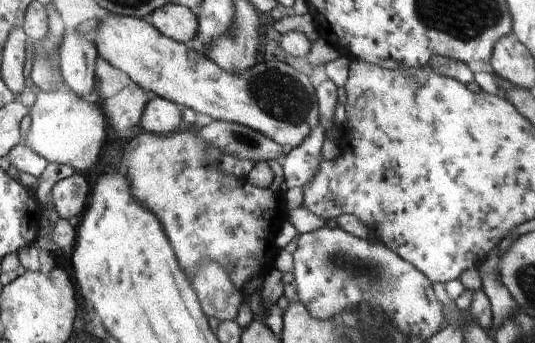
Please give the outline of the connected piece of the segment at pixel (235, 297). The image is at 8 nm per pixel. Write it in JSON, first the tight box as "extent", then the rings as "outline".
{"extent":[191,259,244,321],"outline":[[[203,259],[192,276],[191,287],[198,297],[203,313],[220,321],[235,321],[244,294],[230,280],[223,266]]]}

